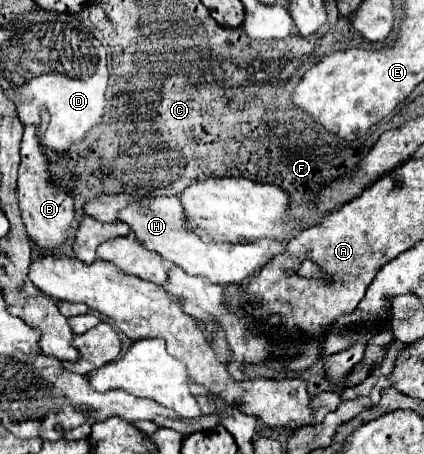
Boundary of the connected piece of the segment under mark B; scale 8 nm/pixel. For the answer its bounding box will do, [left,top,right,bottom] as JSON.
[17,108,73,252]

